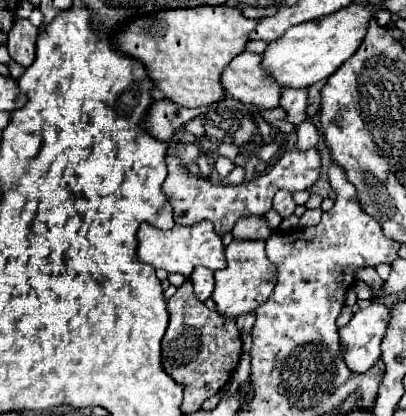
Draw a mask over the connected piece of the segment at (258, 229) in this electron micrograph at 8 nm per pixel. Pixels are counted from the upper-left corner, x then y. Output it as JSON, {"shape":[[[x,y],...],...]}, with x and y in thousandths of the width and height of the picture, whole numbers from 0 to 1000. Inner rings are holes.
{"shape":[[[613,522],[613,526],[589,526],[584,541],[574,546],[574,575],[584,579],[638,579],[658,575],[667,565],[667,550],[653,536],[653,522]]]}

